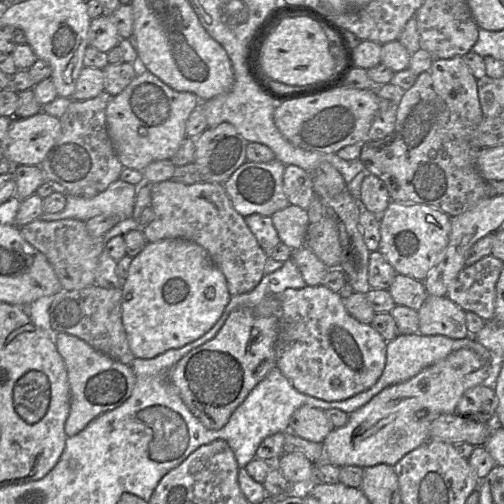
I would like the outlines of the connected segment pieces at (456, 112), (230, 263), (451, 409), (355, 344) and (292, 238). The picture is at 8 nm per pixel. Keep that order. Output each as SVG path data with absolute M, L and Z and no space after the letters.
M461 56L449 59L434 59L430 68L417 76L414 85L405 91L398 109L396 111L396 123L394 130L381 140L365 140L362 143L359 159L365 166L365 170L381 179L389 192L391 201L396 201L404 205L425 204L445 212L450 217L458 216L471 209L486 198L495 196L490 195L490 185L482 178L476 169L476 150L469 145L469 134L473 128L483 119L484 115L480 106L477 79L471 73L469 67Z
M171 179L153 183L151 207L153 221L140 228L147 242L183 239L201 246L225 276L231 296L248 293L260 283L268 256L248 228L245 217L234 209L223 184L184 184Z
M462 348L452 352L411 379L383 389L364 406L349 414L347 424L334 428L324 439L322 455L314 466L323 464L337 467L355 465L362 468L377 464L394 466L407 453L429 441L431 423L442 414L456 413L456 406L462 395L468 389L483 384L488 376L489 362L475 351Z
M306 286L286 289L279 294L278 300L280 316L275 344L276 367L298 392L324 401L341 401L376 383L385 367L387 341L370 324L363 324L352 317L338 293L325 286Z
M289 204L275 212L271 219L282 244L292 251L305 247L306 233L310 224L307 210Z

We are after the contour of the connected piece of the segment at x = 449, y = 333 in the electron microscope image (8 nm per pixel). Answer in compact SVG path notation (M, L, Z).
M428 295L417 312L421 335L442 335L452 339L469 336L466 312L446 296Z

